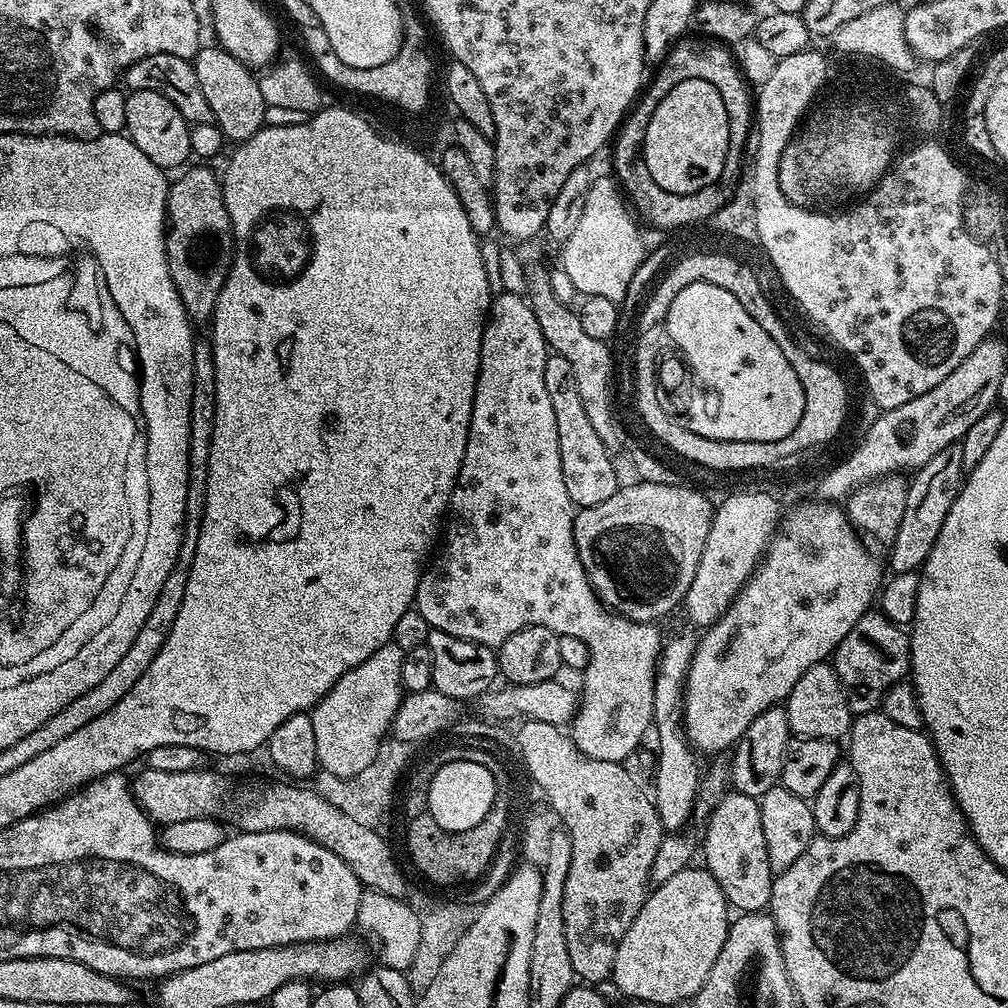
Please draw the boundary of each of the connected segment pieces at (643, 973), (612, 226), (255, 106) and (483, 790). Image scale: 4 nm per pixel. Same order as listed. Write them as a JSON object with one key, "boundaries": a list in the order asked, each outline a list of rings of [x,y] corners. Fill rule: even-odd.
{"boundaries":[[[[703,866],[686,867],[678,874],[674,874],[674,878],[655,885],[649,891],[642,910],[638,910],[638,918],[634,918],[634,922],[630,922],[630,930],[626,930],[622,942],[618,942],[618,954],[614,954],[614,966],[612,967],[610,977],[611,983],[616,983],[617,990],[622,995],[628,996],[627,999],[629,1001],[644,1001],[653,1006],[659,1006],[659,1004],[680,1004],[683,1000],[684,1003],[691,1001],[692,997],[698,994],[698,990],[706,982],[706,978],[710,974],[710,966],[714,966],[714,962],[718,962],[718,954],[728,937],[728,925],[730,923],[728,912],[730,913],[730,905],[728,899],[724,896],[722,886],[718,886],[718,882],[708,873],[708,869]]],[[[597,175],[593,179],[590,190],[584,196],[582,218],[578,218],[578,226],[563,244],[562,252],[564,272],[569,282],[580,291],[581,297],[610,298],[610,302],[620,305],[626,298],[630,278],[634,278],[642,268],[637,239],[640,224],[619,183],[608,176]]],[[[219,46],[201,47],[200,53],[192,61],[194,74],[198,74],[198,86],[202,86],[202,95],[210,105],[215,124],[224,131],[229,141],[249,140],[259,128],[265,127],[264,112],[266,105],[257,73],[247,68],[234,54]]],[[[450,761],[430,777],[426,812],[434,818],[434,822],[438,822],[438,826],[442,826],[442,830],[465,832],[478,826],[478,822],[490,814],[492,803],[498,799],[496,776],[487,763]]]]}

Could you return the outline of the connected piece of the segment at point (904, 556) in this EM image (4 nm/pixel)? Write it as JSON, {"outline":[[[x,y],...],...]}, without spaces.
{"outline":[[[959,443],[946,446],[946,450],[938,450],[938,454],[934,454],[934,458],[930,458],[930,462],[922,465],[911,477],[902,526],[898,526],[898,534],[890,545],[889,552],[892,553],[888,560],[886,556],[887,567],[889,564],[893,573],[914,572],[923,568],[930,550],[934,550],[938,530],[942,530],[942,522],[946,522],[946,514],[950,514],[950,506],[954,506],[954,498],[958,498],[965,479],[966,469],[962,466]]]}

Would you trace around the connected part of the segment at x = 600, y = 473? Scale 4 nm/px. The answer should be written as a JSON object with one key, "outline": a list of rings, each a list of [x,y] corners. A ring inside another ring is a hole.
{"outline":[[[549,355],[546,362],[546,390],[550,394],[551,404],[554,405],[554,422],[558,425],[558,450],[562,450],[562,478],[566,481],[566,491],[577,509],[598,506],[598,502],[606,502],[606,498],[616,492],[616,468],[608,457],[611,456],[610,449],[602,442],[602,438],[598,438],[598,430],[594,430],[590,417],[586,415],[582,398],[578,395],[578,381],[574,378],[574,370],[567,358]]]}

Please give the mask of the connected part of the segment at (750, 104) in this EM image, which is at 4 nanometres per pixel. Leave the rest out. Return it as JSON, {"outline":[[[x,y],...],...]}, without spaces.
{"outline":[[[681,38],[671,45],[668,55],[659,61],[658,67],[664,72],[668,72],[668,78],[676,78],[676,83],[686,82],[690,78],[702,78],[702,82],[710,82],[710,86],[714,86],[718,90],[718,94],[722,94],[730,125],[728,153],[722,180],[725,185],[732,186],[737,183],[735,180],[738,180],[741,175],[745,144],[750,139],[750,125],[754,120],[754,96],[753,93],[748,93],[750,85],[744,75],[740,73],[735,55],[723,43],[709,38],[688,39]]]}

